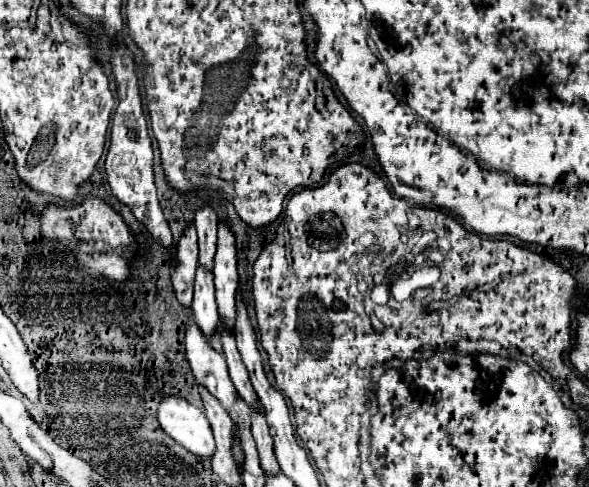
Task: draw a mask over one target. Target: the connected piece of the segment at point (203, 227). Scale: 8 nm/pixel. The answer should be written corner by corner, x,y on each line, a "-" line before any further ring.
202,207
196,211
194,225
198,229
198,245
200,245
200,265
206,269
212,269
214,253
216,253
216,225
218,225
218,215
212,207

